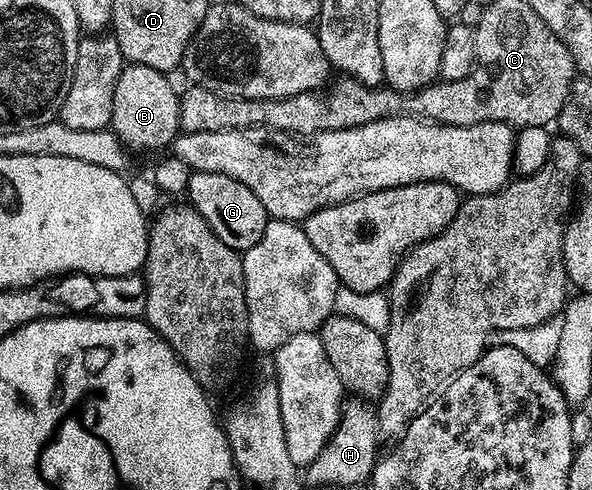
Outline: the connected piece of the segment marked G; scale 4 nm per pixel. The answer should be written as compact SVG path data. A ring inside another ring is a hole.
M192 172L188 178L188 190L186 193L187 203L195 208L198 214L218 234L226 246L230 246L241 254L245 253L248 248L254 246L260 238L270 219L266 206L258 202L254 190L242 186L234 178L226 174L210 174L209 172Z

